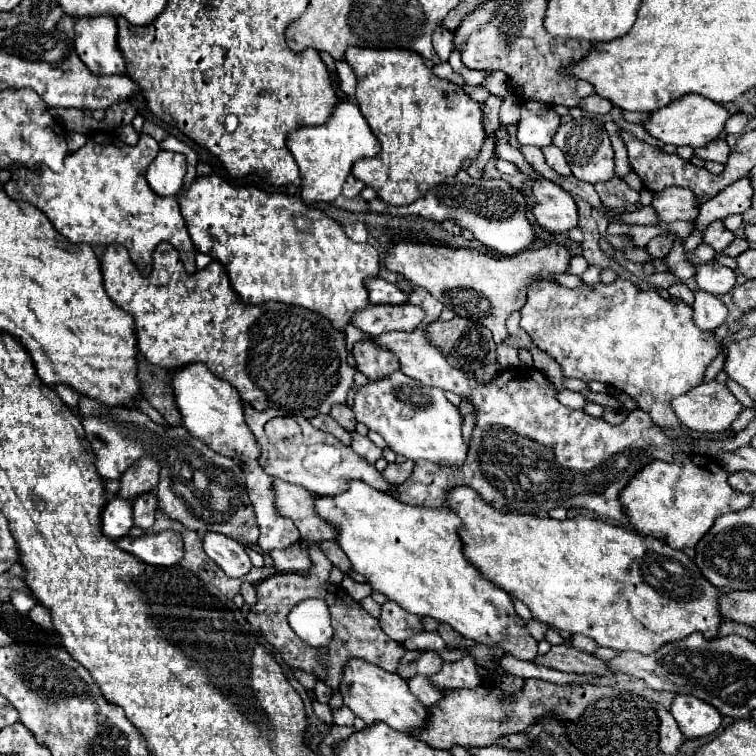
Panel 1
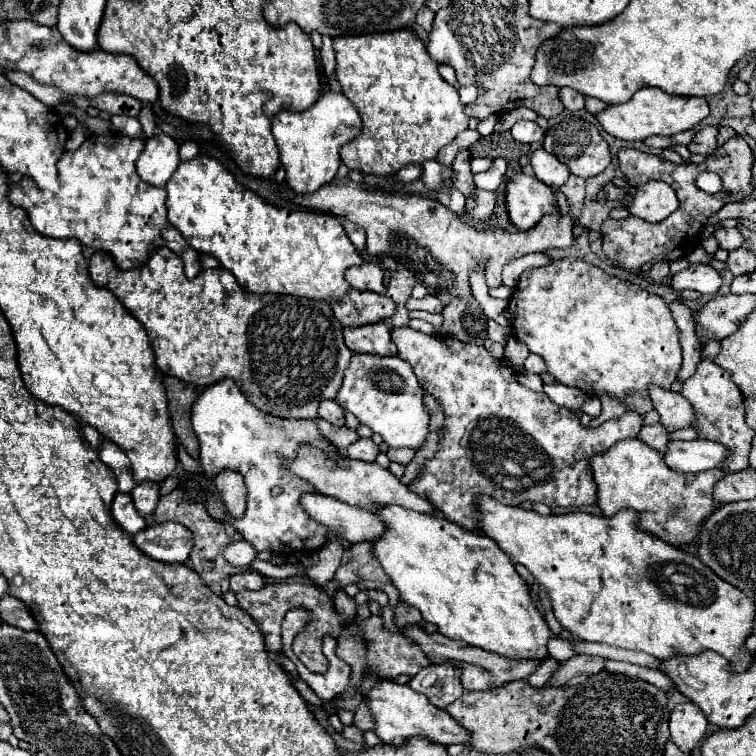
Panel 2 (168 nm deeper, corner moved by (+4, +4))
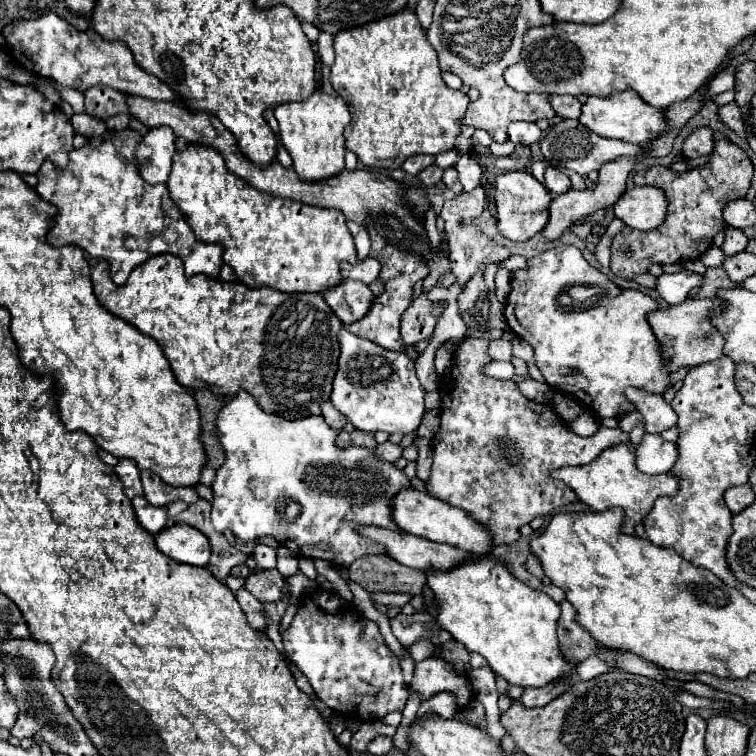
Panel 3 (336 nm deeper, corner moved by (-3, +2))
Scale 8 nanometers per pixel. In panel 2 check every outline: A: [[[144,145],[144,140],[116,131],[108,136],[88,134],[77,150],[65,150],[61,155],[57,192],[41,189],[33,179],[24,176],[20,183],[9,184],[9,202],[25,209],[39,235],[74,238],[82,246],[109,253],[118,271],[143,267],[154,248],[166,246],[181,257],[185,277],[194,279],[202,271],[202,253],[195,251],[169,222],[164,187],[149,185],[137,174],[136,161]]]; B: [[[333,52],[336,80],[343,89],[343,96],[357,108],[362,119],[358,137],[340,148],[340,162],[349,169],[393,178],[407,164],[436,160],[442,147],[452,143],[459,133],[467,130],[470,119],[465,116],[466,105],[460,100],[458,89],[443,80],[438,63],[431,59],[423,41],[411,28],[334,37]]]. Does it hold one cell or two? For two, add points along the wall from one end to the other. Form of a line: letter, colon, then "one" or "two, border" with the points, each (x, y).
A: one
B: one

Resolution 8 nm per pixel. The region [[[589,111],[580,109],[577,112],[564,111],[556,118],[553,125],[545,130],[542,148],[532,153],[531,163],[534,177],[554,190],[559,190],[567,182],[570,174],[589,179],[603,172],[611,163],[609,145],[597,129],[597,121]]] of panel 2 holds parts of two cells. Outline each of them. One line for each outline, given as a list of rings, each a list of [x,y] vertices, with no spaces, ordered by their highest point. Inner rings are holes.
[[[585,108],[577,112],[562,112],[553,125],[545,130],[542,145],[542,149],[569,168],[570,174],[584,180],[603,172],[612,160],[609,145],[599,133],[593,116]]]
[[[539,148],[532,153],[531,163],[534,177],[545,183],[554,190],[559,190],[570,176],[569,168],[564,163],[558,161],[556,157],[547,153],[545,149]]]

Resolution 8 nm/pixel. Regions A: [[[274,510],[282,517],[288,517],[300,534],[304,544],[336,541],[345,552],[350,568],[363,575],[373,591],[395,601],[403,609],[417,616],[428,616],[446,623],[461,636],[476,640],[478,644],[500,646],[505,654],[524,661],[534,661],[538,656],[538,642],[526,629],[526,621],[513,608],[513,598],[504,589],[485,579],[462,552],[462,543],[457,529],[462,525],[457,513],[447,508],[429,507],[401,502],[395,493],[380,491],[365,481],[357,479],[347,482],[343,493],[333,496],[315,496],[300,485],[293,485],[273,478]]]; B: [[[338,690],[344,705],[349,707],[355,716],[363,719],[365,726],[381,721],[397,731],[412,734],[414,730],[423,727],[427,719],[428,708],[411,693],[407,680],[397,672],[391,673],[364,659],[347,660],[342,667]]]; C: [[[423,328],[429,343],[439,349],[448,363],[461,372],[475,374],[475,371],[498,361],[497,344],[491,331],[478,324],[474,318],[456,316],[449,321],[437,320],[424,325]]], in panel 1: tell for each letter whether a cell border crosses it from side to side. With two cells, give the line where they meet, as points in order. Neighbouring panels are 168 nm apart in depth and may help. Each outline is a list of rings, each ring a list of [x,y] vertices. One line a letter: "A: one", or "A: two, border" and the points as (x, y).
A: two, border (316, 496), (312, 500), (313, 510), (334, 530), (334, 539)
B: one
C: one

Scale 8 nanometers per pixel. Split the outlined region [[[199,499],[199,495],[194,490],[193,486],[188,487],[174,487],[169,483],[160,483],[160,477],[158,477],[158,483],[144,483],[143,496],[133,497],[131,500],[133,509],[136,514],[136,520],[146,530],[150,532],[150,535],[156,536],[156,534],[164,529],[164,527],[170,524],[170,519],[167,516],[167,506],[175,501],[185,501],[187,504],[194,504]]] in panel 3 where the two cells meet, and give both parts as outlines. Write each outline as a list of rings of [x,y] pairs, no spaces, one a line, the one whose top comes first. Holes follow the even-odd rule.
[[[160,477],[158,483],[144,483],[143,496],[154,507],[167,507],[175,501],[194,504],[199,499],[193,486],[174,487],[169,483],[160,483]]]
[[[136,496],[131,500],[136,514],[136,520],[150,535],[156,534],[170,524],[167,507],[154,507],[144,496]]]

